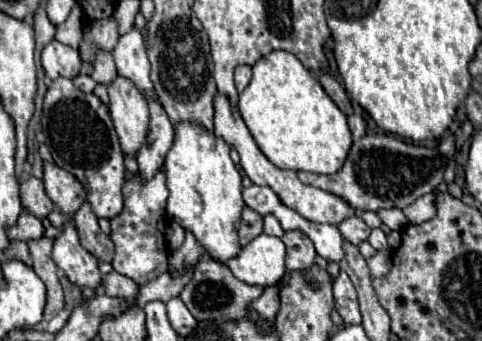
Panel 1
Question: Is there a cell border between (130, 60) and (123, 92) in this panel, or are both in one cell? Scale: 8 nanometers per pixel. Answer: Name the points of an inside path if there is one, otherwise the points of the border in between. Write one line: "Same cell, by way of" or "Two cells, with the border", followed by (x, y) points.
Two cells, with the border (117, 76), (134, 83), (134, 87), (138, 89), (139, 94), (142, 94), (143, 98), (147, 100)

